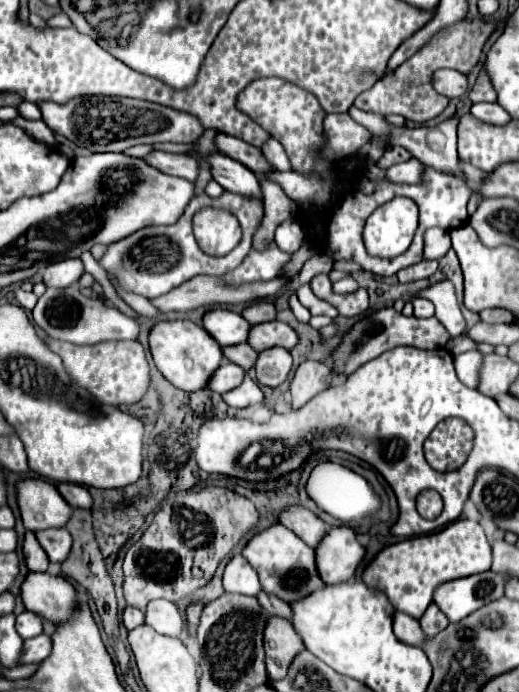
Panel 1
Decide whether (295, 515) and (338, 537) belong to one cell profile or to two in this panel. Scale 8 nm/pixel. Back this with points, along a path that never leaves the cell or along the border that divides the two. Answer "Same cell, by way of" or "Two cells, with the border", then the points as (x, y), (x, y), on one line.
Two cells, with the border (315, 549), (318, 547), (318, 544), (321, 544), (322, 540), (325, 539), (326, 534), (328, 534), (328, 532), (331, 530), (331, 527)

